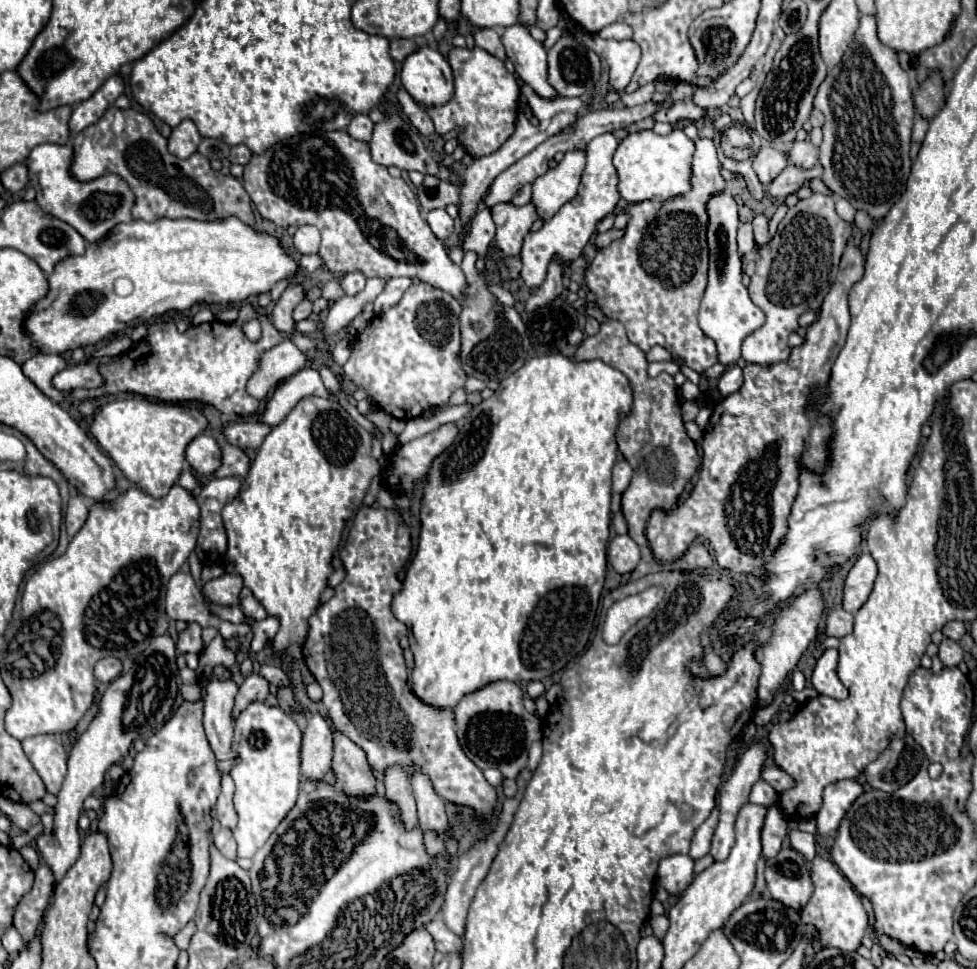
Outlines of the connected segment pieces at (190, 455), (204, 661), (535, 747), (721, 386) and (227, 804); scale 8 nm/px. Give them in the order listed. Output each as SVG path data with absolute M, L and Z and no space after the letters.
M198 434L186 448L186 460L198 474L212 474L214 468L220 468L220 456L212 434Z
M218 633L199 657L196 677L198 680L207 680L214 666L222 664L231 667L235 662L236 655L226 646L225 640Z
M535 741L530 746L530 750L528 750L528 758L529 758L529 769L534 771L541 760L542 757L542 742Z
M738 364L728 366L724 370L724 374L718 378L718 390L720 390L720 394L724 398L734 394L734 392L738 392L742 384L744 384L744 376L742 376L742 368Z
M222 774L222 790L218 796L218 804L214 808L214 818L218 820L222 828L230 828L230 830L234 830L238 822L238 816L232 804L232 796L234 796L234 782L228 774Z

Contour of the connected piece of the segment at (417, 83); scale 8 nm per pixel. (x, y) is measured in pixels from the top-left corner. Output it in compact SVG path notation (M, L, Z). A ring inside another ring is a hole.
M426 44L402 62L400 80L416 102L438 106L454 94L454 76L448 60Z

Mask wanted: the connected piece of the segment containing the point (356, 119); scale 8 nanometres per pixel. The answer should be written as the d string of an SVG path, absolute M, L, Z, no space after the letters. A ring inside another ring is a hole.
M356 114L356 116L352 116L352 120L350 120L346 132L348 132L350 136L354 136L356 140L368 142L370 136L372 136L372 126L374 126L374 122L372 122L368 116Z

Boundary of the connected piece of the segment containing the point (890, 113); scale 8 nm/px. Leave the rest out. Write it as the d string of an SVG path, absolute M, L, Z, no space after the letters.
M862 14L860 26L854 34L854 42L848 46L842 62L832 68L832 72L820 84L814 108L824 114L824 140L820 144L820 164L824 168L822 182L838 196L846 198L856 210L866 210L872 220L882 220L894 202L906 190L906 180L910 176L910 136L914 124L914 100L908 74L902 70L896 52L884 46L876 36L876 18Z

